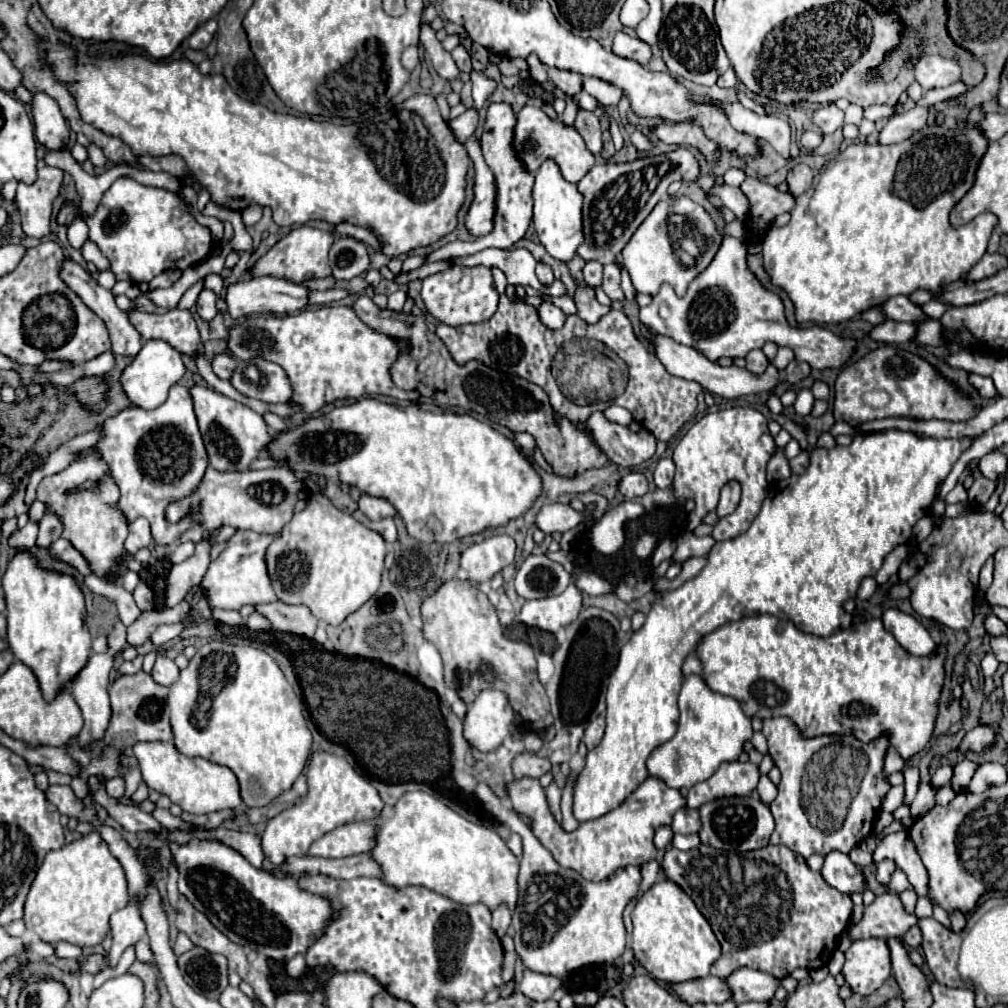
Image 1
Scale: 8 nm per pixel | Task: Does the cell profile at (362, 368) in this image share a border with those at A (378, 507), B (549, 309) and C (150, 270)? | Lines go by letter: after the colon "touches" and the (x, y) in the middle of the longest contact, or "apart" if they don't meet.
A: apart
B: apart
C: apart

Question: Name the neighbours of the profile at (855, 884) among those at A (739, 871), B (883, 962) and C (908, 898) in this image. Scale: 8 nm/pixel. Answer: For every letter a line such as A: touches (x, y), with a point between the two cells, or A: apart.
A: touches (831, 885)
B: apart
C: apart

